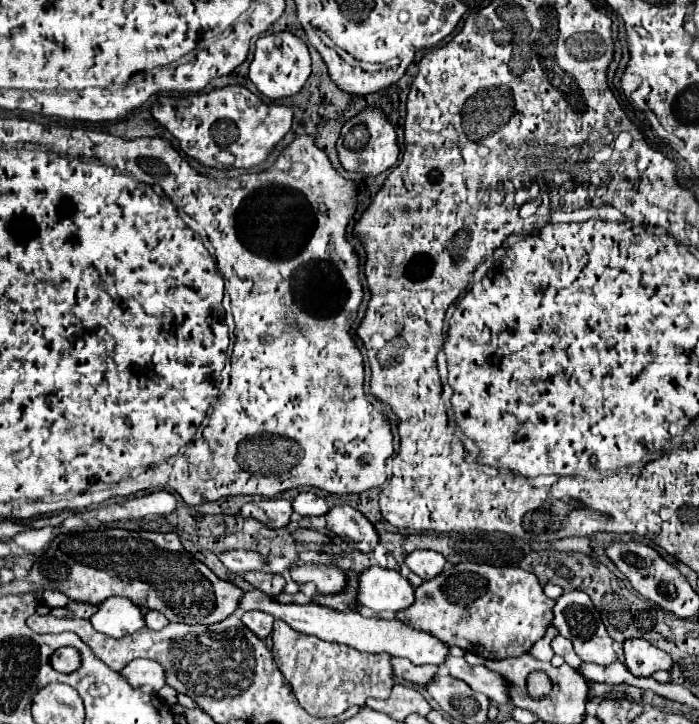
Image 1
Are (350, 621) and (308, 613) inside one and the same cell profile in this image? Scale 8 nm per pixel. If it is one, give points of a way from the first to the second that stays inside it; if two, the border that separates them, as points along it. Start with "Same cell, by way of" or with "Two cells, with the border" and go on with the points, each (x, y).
Same cell, by way of (329, 625)

